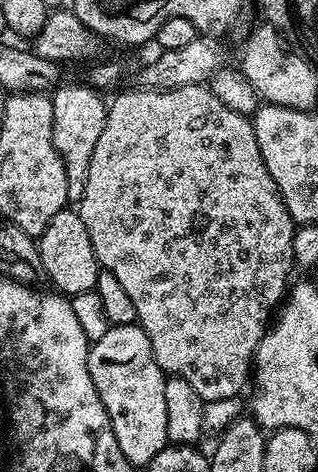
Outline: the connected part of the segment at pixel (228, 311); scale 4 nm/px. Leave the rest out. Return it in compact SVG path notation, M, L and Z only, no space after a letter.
M206 84L161 90L142 88L137 91L122 92L114 101L109 101L104 130L100 130L96 150L92 150L92 162L88 162L88 182L84 186L81 200L77 201L76 211L84 226L88 226L88 238L92 238L92 250L99 265L111 272L116 282L124 286L128 298L132 298L138 315L136 323L147 332L159 367L171 377L188 382L205 402L230 400L241 394L245 384L247 387L252 376L254 352L268 331L272 313L287 295L286 279L290 276L290 268L295 267L296 225L284 206L276 182L272 182L272 174L268 174L268 166L264 166L264 158L260 158L260 146L256 146L256 130L249 115L228 110L228 106L224 106L224 102L220 102L220 98L216 98L216 94Z

